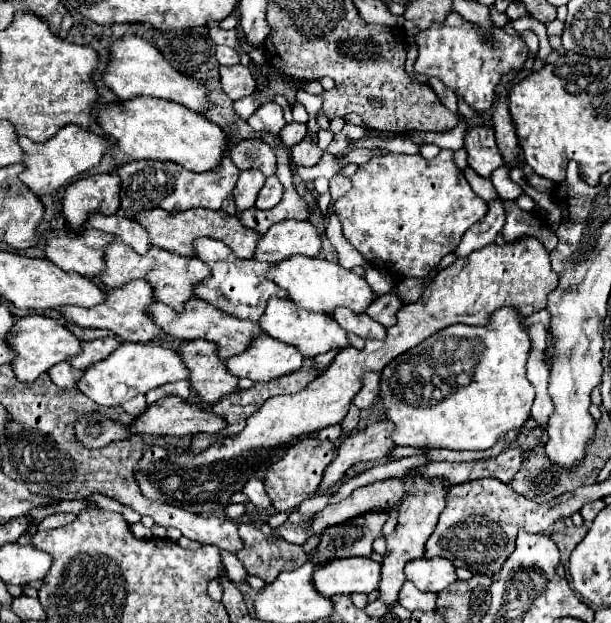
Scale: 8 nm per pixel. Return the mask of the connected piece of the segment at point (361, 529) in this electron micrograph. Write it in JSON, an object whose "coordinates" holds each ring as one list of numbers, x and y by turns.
{"coordinates":[[391,510,359,514,345,524,325,528,317,548,311,552,313,568,319,568,331,560,351,556,371,556,371,544,381,534,383,524,389,520]]}

